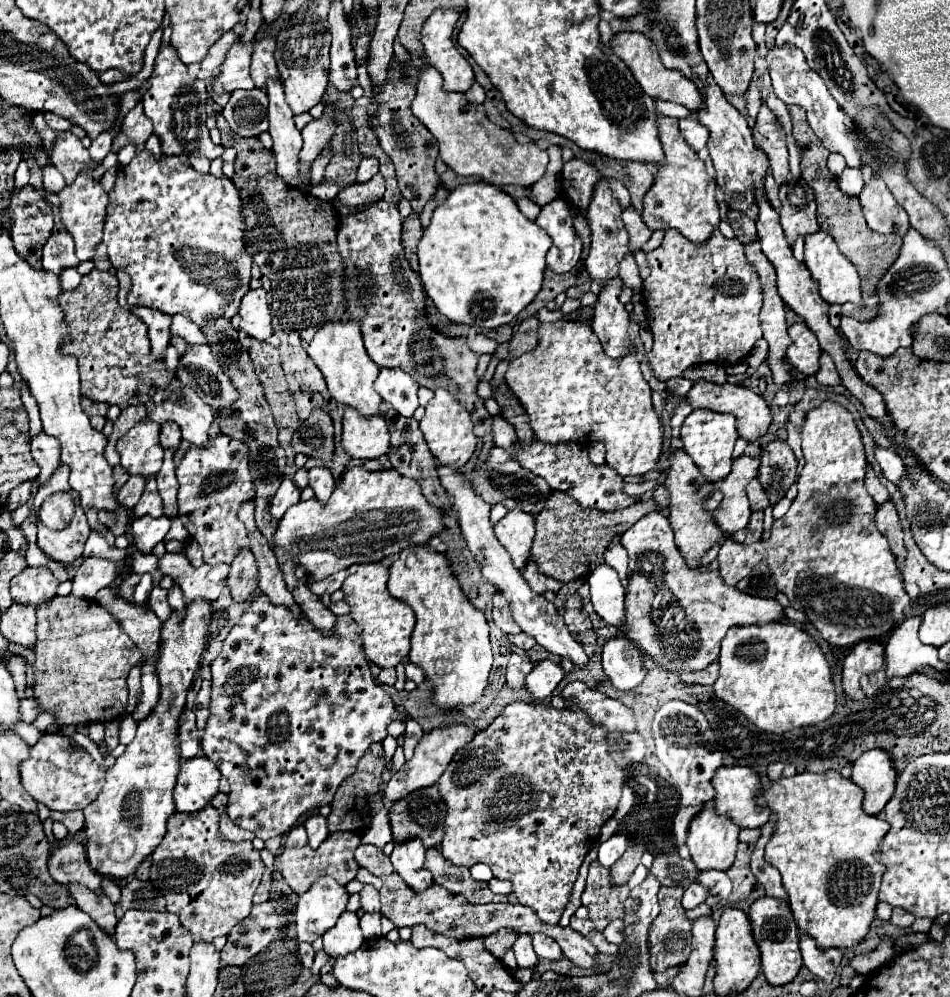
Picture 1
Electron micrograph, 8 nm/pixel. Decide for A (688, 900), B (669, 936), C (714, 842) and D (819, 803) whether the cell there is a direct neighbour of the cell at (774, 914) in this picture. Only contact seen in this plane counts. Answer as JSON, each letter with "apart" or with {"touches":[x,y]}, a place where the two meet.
{"A":"apart","B":"apart","C":"apart","D":{"touches":[793,915]}}

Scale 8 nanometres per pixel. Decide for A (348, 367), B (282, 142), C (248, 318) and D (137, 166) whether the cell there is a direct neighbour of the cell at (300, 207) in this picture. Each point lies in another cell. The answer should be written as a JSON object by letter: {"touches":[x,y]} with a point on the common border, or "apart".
{"A":{"touches":[323,326]},"B":{"touches":[281,176]},"C":{"touches":[270,312]},"D":{"touches":[243,220]}}

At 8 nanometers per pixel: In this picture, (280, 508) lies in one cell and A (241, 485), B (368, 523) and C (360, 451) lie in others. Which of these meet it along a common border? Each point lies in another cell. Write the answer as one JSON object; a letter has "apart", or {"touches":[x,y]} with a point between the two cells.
{"A":"apart","B":{"touches":[287,509]},"C":"apart"}

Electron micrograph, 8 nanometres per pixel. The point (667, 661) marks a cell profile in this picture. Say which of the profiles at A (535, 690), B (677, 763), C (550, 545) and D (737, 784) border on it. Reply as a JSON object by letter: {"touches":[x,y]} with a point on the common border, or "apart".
{"A":"apart","B":"apart","C":{"touches":[639,520]},"D":"apart"}

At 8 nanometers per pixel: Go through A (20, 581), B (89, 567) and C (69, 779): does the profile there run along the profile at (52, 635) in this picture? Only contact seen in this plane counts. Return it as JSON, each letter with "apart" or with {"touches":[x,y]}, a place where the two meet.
{"A":{"touches":[46,600]},"B":{"touches":[81,597]},"C":{"touches":[51,733]}}

